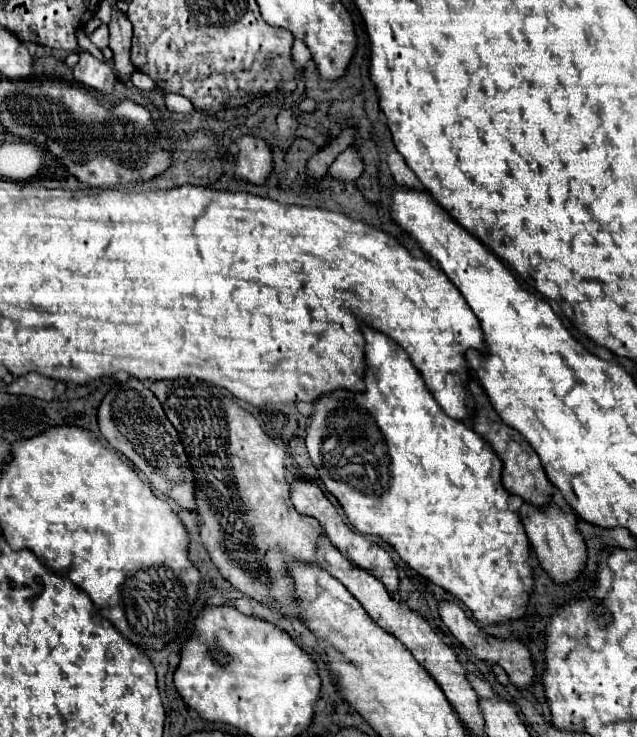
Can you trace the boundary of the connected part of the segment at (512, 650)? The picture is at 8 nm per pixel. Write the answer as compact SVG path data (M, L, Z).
M439 601L439 615L443 619L443 623L449 627L449 631L459 639L461 645L465 645L477 659L489 659L499 663L505 673L509 675L509 681L517 687L529 687L531 685L531 677L533 677L533 661L531 661L531 653L529 649L521 643L521 641L507 641L507 639L497 639L491 635L485 635L481 629L477 629L477 625L463 613L463 609L451 601Z

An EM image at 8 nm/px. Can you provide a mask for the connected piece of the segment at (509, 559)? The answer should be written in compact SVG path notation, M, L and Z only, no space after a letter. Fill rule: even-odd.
M365 325L361 327L361 331L363 331L363 337L365 337L365 389L363 391L337 389L333 393L323 393L319 399L315 399L313 415L309 415L309 427L307 427L305 443L307 443L307 451L309 451L311 461L319 471L319 479L323 481L327 491L337 497L337 501L341 503L349 523L359 533L381 537L421 577L429 579L431 583L443 587L445 591L455 595L459 601L463 601L479 623L489 625L489 623L499 623L499 621L521 617L523 607L525 607L529 593L531 593L531 587L533 587L533 571L531 571L531 565L527 563L529 541L525 537L519 515L509 509L509 505L507 505L509 493L501 485L501 469L503 469L501 457L495 453L491 443L485 441L477 431L467 427L463 421L457 421L457 419L443 413L443 409L437 405L437 401L433 399L433 395L425 387L421 373L413 367L409 355L391 337L387 337L385 333L381 333L377 329L365 327Z

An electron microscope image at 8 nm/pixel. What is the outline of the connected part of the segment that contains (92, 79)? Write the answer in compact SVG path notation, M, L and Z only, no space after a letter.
M89 51L79 53L79 63L73 67L73 79L99 93L113 93L117 77L111 65L97 61Z

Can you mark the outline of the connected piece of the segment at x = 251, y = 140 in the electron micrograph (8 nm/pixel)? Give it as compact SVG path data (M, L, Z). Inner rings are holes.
M241 135L237 145L241 145L241 149L235 157L235 179L243 179L255 185L265 183L273 169L271 147L265 143L265 139L255 135Z

